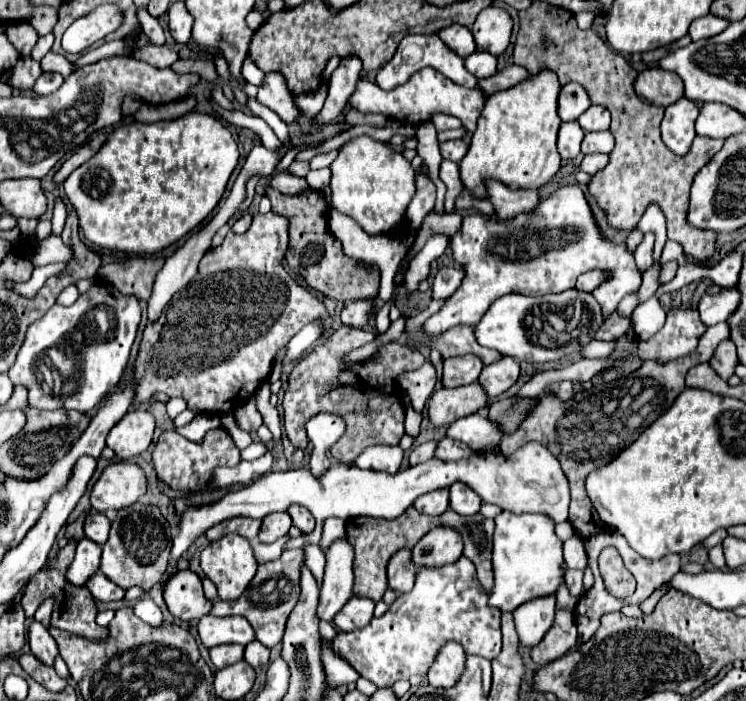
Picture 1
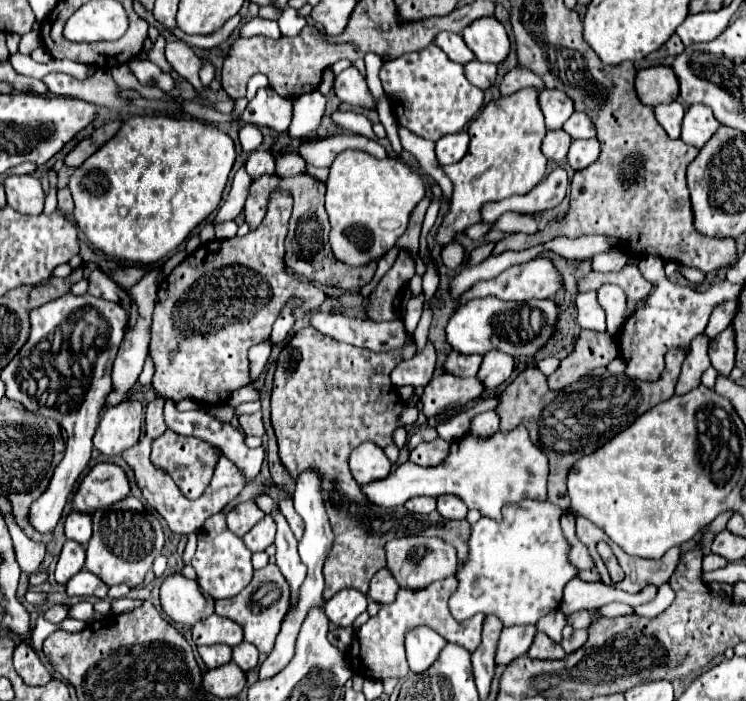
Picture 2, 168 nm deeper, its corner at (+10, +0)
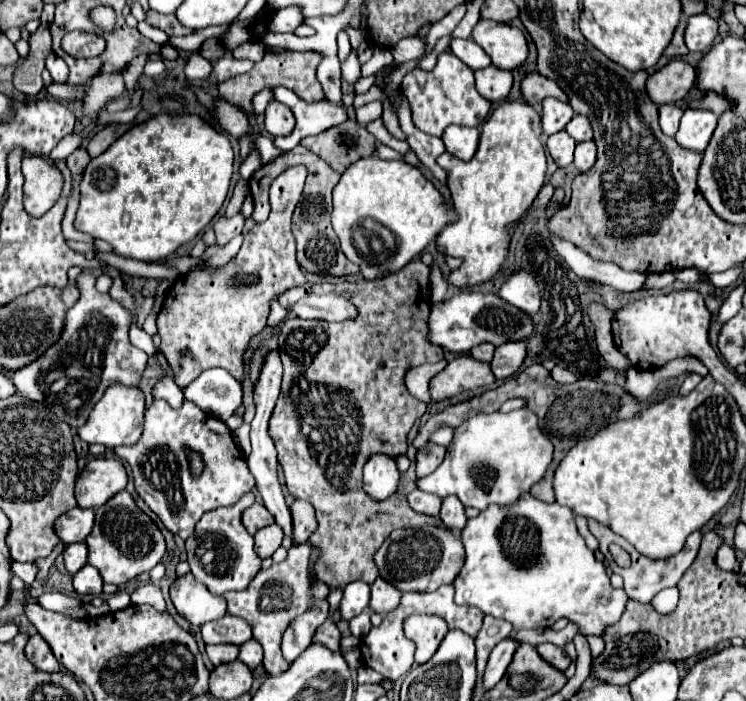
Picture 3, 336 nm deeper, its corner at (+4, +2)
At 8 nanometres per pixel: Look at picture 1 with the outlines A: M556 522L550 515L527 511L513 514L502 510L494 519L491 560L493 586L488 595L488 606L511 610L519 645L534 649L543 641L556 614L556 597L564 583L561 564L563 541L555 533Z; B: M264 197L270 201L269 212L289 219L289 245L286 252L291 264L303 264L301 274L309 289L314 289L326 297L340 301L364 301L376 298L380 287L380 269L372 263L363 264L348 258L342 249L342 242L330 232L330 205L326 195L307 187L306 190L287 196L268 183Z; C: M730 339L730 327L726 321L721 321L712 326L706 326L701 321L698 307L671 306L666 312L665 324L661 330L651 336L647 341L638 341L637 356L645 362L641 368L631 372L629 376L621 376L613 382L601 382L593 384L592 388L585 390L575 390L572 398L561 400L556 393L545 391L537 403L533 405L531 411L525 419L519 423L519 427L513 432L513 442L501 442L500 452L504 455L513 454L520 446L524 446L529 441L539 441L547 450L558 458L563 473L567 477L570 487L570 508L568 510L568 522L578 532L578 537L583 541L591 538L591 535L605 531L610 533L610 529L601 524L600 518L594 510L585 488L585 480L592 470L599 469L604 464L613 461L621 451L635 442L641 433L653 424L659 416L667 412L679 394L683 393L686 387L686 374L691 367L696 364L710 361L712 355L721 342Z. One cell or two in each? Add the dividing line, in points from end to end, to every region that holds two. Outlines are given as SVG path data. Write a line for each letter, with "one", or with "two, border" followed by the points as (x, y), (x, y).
A: two, border (554, 596), (538, 595), (511, 610)
B: one
C: two, border (708, 327), (696, 340), (694, 348), (685, 355), (667, 363), (657, 360), (644, 361)

